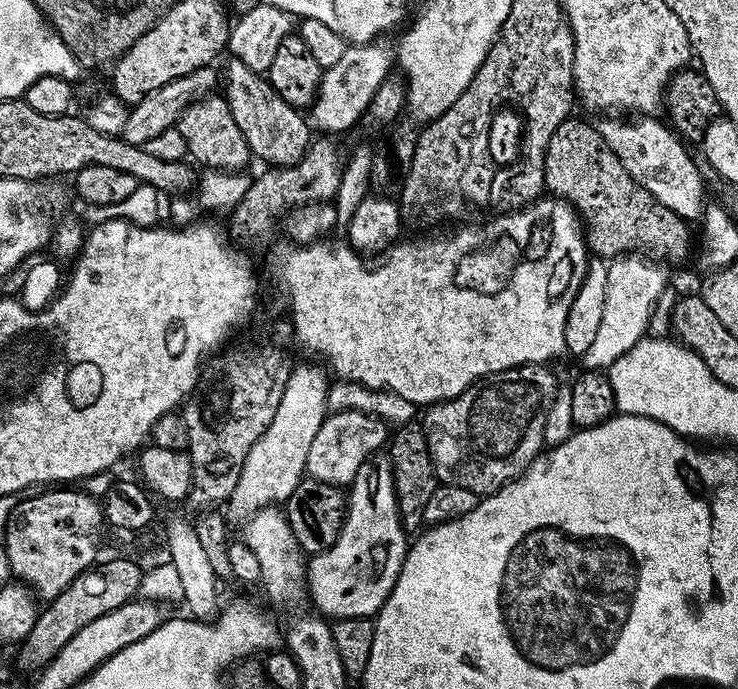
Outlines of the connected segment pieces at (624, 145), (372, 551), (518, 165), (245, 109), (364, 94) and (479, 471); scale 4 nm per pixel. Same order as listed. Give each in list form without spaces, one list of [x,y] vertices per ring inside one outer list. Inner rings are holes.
[[[620,118],[612,119],[616,120],[608,120],[605,124],[601,123],[599,130],[604,135],[604,140],[610,146],[610,150],[614,150],[614,154],[618,154],[622,166],[626,166],[629,174],[662,206],[666,206],[674,214],[681,216],[683,220],[689,222],[699,221],[703,217],[706,207],[706,199],[704,200],[704,180],[700,177],[699,166],[692,161],[691,154],[684,149],[685,141],[677,136],[675,131],[660,118],[632,118],[629,119],[632,120],[629,124],[623,124],[620,121],[623,119]]]
[[[377,454],[362,462],[350,491],[337,540],[306,564],[307,595],[316,603],[315,611],[325,618],[375,617],[386,602],[410,547],[409,537],[400,524],[392,461],[387,455]]]
[[[552,84],[548,88],[548,97],[543,100],[539,91],[518,92],[512,100],[523,119],[523,142],[521,154],[513,163],[499,167],[492,183],[494,202],[500,205],[501,213],[519,211],[520,208],[539,199],[545,191],[545,154],[549,149],[554,132],[571,117],[572,106],[576,103],[573,91],[568,92],[564,84]]]
[[[234,58],[226,62],[224,76],[222,72],[226,86],[222,90],[234,115],[234,122],[246,138],[249,153],[272,168],[299,163],[312,141],[312,128],[305,115],[299,109],[290,107],[261,73],[250,70],[244,62]]]
[[[369,42],[345,47],[342,58],[334,62],[334,66],[323,69],[316,98],[310,105],[310,120],[324,134],[348,132],[359,125],[360,120],[375,91],[394,68],[394,52],[391,47],[380,44],[384,42]]]
[[[523,364],[517,368],[492,372],[462,390],[462,394],[449,400],[441,400],[425,411],[428,413],[424,418],[422,416],[422,425],[433,470],[440,484],[462,486],[462,490],[470,490],[477,498],[483,498],[518,479],[533,464],[545,447],[543,430],[546,414],[552,407],[558,389],[558,383],[548,368],[551,367],[544,364]]]

